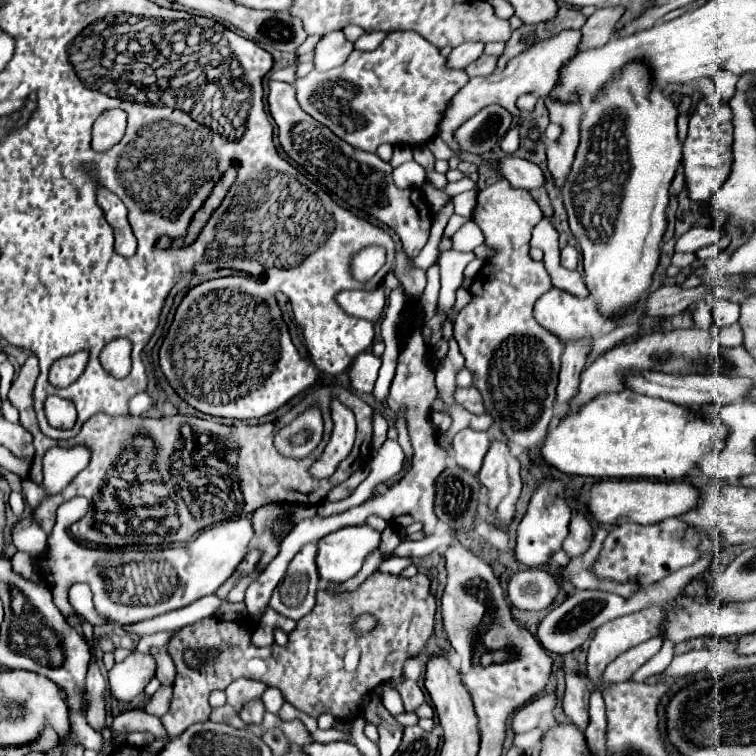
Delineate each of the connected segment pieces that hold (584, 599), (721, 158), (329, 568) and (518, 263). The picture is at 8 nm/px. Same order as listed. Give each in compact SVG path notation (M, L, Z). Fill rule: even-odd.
M702 557L700 561L696 561L696 565L688 565L672 575L668 575L664 581L658 581L656 585L648 585L642 587L642 591L638 591L636 595L632 595L630 599L622 599L618 595L612 593L604 593L604 591L576 591L572 597L568 597L562 605L554 607L538 625L536 631L536 639L540 641L540 645L548 651L548 653L556 653L556 655L566 655L570 651L574 651L576 647L580 647L600 625L604 625L606 621L612 621L616 617L628 615L628 613L636 613L640 609L646 609L650 605L662 605L664 601L676 597L678 593L684 591L684 585L688 585L696 575L700 575L702 571L706 571L710 567L710 563L714 561L714 557Z
M716 91L712 95L702 97L696 111L690 117L688 137L684 141L684 159L682 159L684 185L692 201L698 203L710 201L710 197L726 183L734 161L732 141L734 141L734 127L732 127L732 111L728 103L724 103Z
M366 523L342 527L322 537L316 557L320 579L342 583L354 577L362 569L364 559L372 551L380 549L380 541L382 533L368 527Z
M500 179L498 183L478 191L478 201L472 219L482 229L486 245L496 249L498 253L492 259L488 259L486 265L480 269L480 273L474 277L470 289L472 301L458 313L454 321L454 339L458 341L460 353L466 359L466 369L474 375L474 387L482 393L488 413L500 425L508 441L520 445L522 449L536 447L546 437L548 423L554 417L554 399L556 399L560 353L562 353L560 339L542 329L533 315L537 299L553 287L552 279L544 269L544 263L534 261L528 255L530 233L542 217L544 215L538 203L532 199L532 195L524 189L512 187L506 179Z

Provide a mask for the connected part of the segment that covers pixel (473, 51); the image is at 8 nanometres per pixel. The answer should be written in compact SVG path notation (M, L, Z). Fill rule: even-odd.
M468 41L452 49L448 57L448 65L456 69L466 69L472 61L476 61L484 53L484 43L482 41Z

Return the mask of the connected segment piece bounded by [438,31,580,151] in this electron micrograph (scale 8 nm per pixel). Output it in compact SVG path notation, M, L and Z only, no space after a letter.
M580 31L558 33L556 37L536 43L534 47L524 51L522 55L514 57L512 61L508 61L508 65L506 65L506 69L502 73L492 73L488 77L474 77L474 79L470 79L468 85L452 99L452 103L446 109L446 115L444 115L444 121L440 123L440 133L438 133L442 137L442 141L452 151L460 151L460 145L454 139L454 131L464 121L468 121L472 115L476 115L482 107L486 107L486 105L502 105L504 109L508 109L516 117L516 99L520 95L534 93L538 97L546 97L552 91L552 85L556 85L556 81L558 81L560 65L568 57L572 57L576 53L576 45L578 43L580 43Z

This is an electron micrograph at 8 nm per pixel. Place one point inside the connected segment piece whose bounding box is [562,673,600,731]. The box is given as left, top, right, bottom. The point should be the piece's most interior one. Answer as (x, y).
(575, 703)

